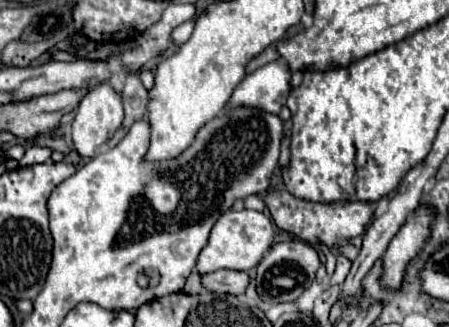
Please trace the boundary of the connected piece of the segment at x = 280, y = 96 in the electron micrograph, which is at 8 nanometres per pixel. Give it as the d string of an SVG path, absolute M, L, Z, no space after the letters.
M269 62L245 76L245 80L231 94L225 110L229 112L235 106L251 106L261 108L263 112L279 114L291 92L289 80L291 72L287 70L285 62Z

